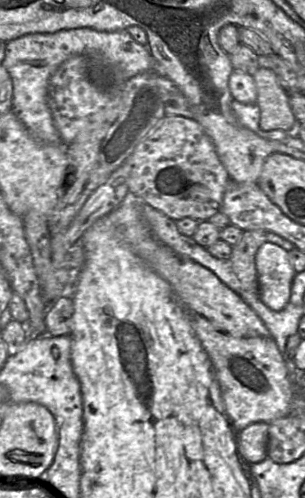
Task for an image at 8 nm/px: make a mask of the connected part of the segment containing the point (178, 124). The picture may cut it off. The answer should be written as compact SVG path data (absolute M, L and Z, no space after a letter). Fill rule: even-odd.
M166 115L124 162L131 167L128 179L130 195L174 221L183 218L192 218L198 222L208 220L220 211L225 191L230 182L230 176L220 161L210 137L198 122L183 116Z

